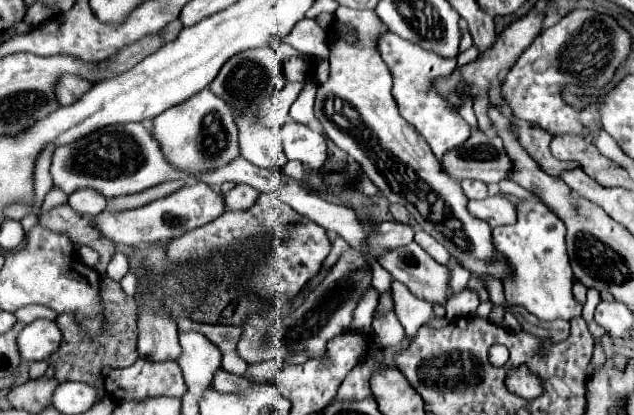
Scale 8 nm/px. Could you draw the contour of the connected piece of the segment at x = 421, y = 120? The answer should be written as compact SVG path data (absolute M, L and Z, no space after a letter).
M391 31L385 33L383 39L379 39L379 51L393 75L393 97L397 101L401 117L407 119L425 137L435 157L443 161L443 155L463 145L463 141L467 141L467 137L471 135L469 125L461 119L459 113L449 107L449 103L433 87L433 79L449 75L451 69L457 65L457 59L443 59L435 53L427 53L425 49L419 49L419 45L403 41Z

